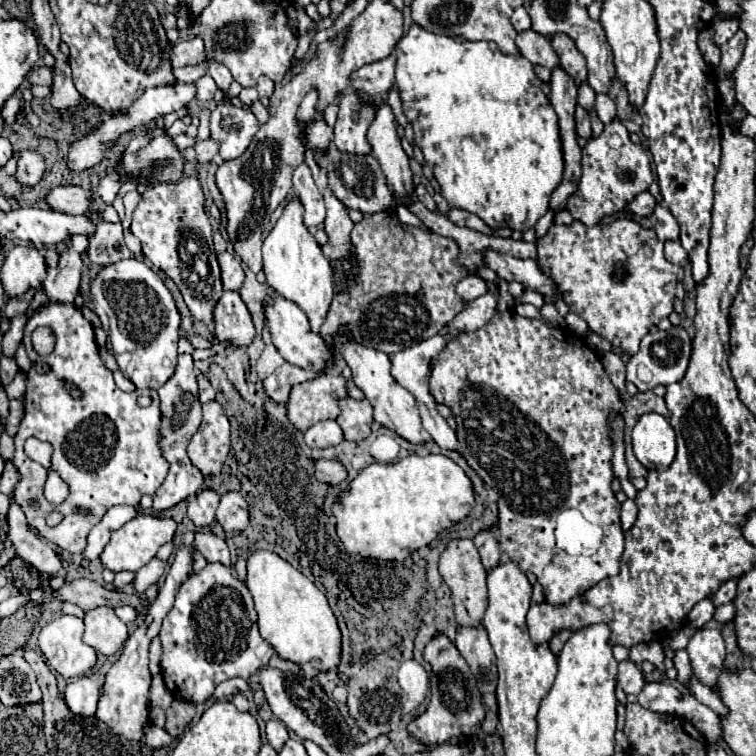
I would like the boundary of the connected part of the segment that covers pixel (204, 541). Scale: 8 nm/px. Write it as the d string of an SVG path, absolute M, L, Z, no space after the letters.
M197 531L197 533L195 533L195 547L201 551L201 555L203 555L209 563L219 561L219 563L223 563L225 567L231 567L231 563L229 563L229 547L227 547L225 539L219 537L217 533Z

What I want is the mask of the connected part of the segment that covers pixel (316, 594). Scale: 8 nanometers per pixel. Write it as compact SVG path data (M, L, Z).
M255 551L247 559L247 587L255 599L255 611L259 615L261 637L267 639L281 659L293 663L309 663L317 671L333 671L341 661L341 631L337 619L327 603L327 597L295 567L271 551Z

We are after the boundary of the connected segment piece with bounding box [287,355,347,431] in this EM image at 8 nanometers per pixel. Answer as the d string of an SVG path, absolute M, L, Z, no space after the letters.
M340 355L334 369L338 375L321 373L319 377L299 383L291 389L287 401L287 419L291 421L291 425L295 425L299 431L307 431L317 421L337 419L337 415L341 413L337 403L347 395L345 379L341 377L345 366L347 363Z

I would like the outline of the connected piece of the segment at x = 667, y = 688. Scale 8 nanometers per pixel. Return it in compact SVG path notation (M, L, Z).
M651 681L639 693L639 705L657 713L675 713L691 721L709 743L719 743L723 729L719 729L719 715L697 701L691 693L681 693L665 681Z

